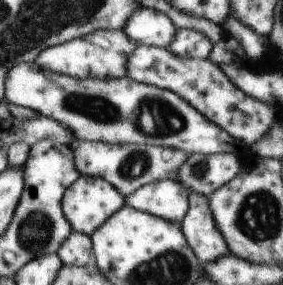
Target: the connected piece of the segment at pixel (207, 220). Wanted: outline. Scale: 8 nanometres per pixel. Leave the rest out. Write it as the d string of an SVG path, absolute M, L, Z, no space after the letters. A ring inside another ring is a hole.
M189 192L189 209L180 228L197 257L197 263L207 265L223 255L231 254L213 219L208 197L205 195Z

